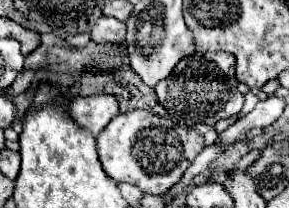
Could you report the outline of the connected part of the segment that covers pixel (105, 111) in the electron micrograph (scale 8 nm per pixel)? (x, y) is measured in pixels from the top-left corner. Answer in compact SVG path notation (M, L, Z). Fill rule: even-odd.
M105 93L95 97L75 97L67 103L67 107L71 109L71 119L93 135L99 135L105 125L119 113L117 99Z

